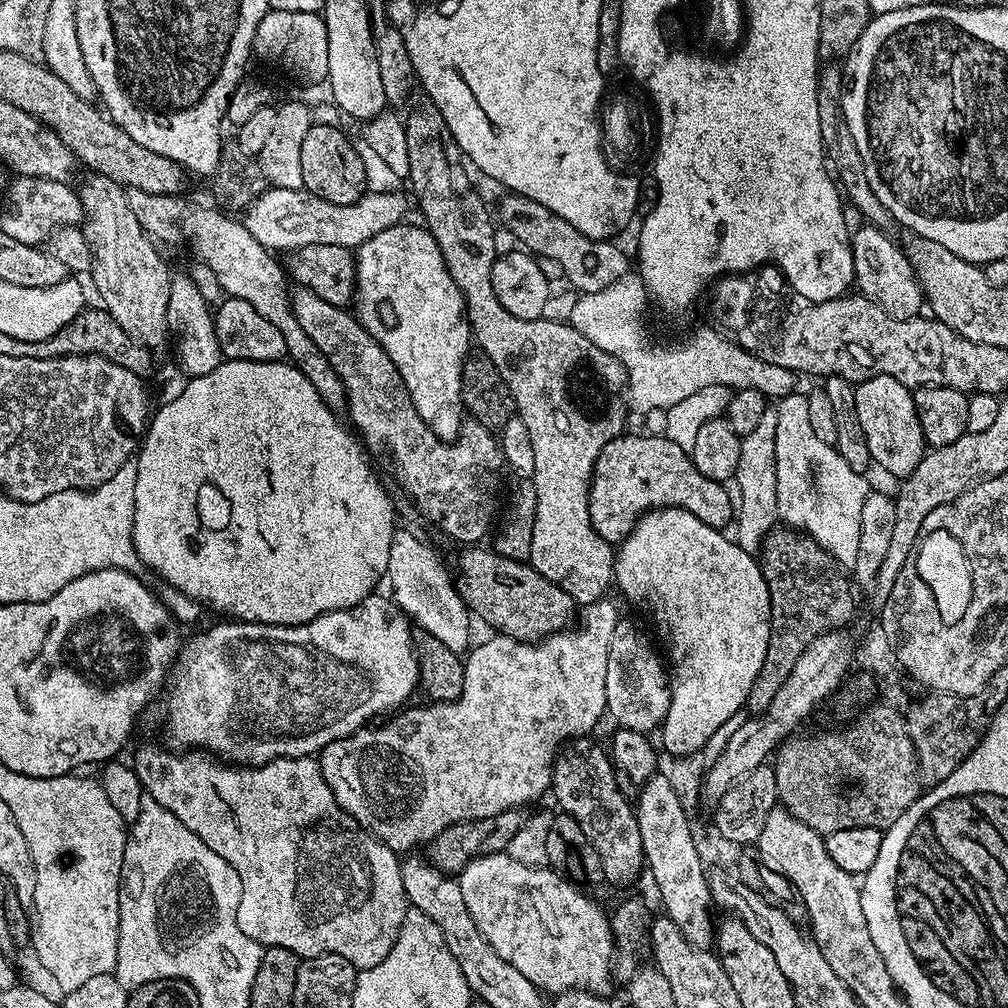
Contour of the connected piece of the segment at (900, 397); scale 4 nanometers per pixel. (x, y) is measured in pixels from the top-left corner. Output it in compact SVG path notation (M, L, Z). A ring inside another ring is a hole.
M875 376L855 385L856 414L872 455L871 463L885 468L892 476L909 476L922 462L926 451L924 435L918 422L912 392L902 382L889 376Z

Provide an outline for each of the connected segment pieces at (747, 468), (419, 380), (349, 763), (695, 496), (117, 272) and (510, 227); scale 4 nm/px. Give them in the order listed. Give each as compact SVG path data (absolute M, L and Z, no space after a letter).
M769 408L762 414L762 419L758 426L744 436L740 443L738 466L736 467L736 475L734 484L738 486L740 500L738 496L738 505L736 508L736 521L734 524L734 539L738 546L742 546L742 550L753 554L759 553L760 545L763 544L764 538L775 527L778 520L777 514L777 467L774 464L774 441L775 427L777 426L777 412L774 408Z
M401 222L390 226L390 230L382 230L382 234L374 234L374 238L370 238L365 244L361 244L359 248L355 249L354 315L363 328L374 338L374 342L378 342L378 346L382 346L382 350L386 350L386 354L390 354L390 362L394 362L394 366L398 366L398 374L402 374L402 382L414 402L414 410L418 410L418 418L422 418L422 422L426 422L430 426L430 430L434 430L438 439L450 441L459 434L461 423L466 416L464 399L462 398L462 366L469 355L470 345L473 343L472 330L468 326L468 314L464 311L464 295L458 290L454 278L450 278L450 274L446 270L446 262L442 258L442 250L438 246L438 242L434 242L427 227L421 226L419 223L417 223L418 225L408 223Z
M610 599L595 600L593 604L587 605L579 613L578 624L580 620L580 629L577 632L572 632L573 630L555 632L554 635L545 636L535 642L515 640L509 636L492 634L489 640L482 641L477 648L475 645L467 653L464 660L464 685L462 686L462 694L457 700L428 702L425 703L425 708L408 706L388 718L393 718L393 720L385 719L380 722L385 722L385 724L377 723L375 726L365 726L346 738L338 738L334 742L330 742L320 751L318 759L322 770L322 778L326 778L326 786L330 786L338 806L342 806L342 810L346 810L346 814L350 814L350 818L354 818L357 825L370 833L375 840L381 840L386 846L390 846L390 850L394 850L397 854L404 854L409 850L416 850L419 844L421 846L427 845L429 841L435 839L447 827L454 826L455 823L490 818L512 809L523 809L524 804L538 799L543 792L547 793L552 783L552 765L561 745L570 740L587 737L591 733L588 731L600 719L605 719L606 716L606 696L604 694L606 658L608 657L608 643L618 623L616 604Z
M621 434L615 436L606 446L602 446L602 454L598 454L598 462L594 462L592 481L588 491L588 509L590 510L590 522L598 534L606 543L619 546L625 538L634 530L641 516L646 515L652 509L676 507L689 511L695 518L700 518L708 526L716 529L727 529L734 520L734 500L728 497L728 492L723 483L718 480L706 478L694 466L689 452L682 450L682 446L674 446L668 437L663 434L657 436L628 436Z
M88 174L85 177L78 195L84 211L84 237L92 255L92 284L119 331L149 350L160 348L164 336L166 340L169 335L166 310L172 289L170 271L156 253L157 245L152 237L144 231L138 218L134 218L125 185L105 176Z
M504 194L504 197L500 200L500 216L498 212L498 220L502 228L502 223L504 223L505 230L520 243L517 245L521 249L527 250L541 261L547 262L549 260L550 263L557 264L564 271L565 278L573 284L569 285L577 293L583 294L594 290L606 290L606 286L610 286L610 282L618 282L618 278L622 278L622 274L626 274L630 270L628 256L616 245L616 242L586 238L586 234L574 230L574 226L570 226L570 222L566 222L566 218L558 218L558 214L554 214L550 210L546 210L546 206L541 206L540 203L534 202L534 198Z

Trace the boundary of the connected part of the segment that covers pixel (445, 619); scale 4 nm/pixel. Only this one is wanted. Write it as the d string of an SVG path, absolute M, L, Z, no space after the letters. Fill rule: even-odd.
M404 526L397 527L390 542L390 562L387 579L392 580L391 599L395 600L401 612L407 616L419 631L430 634L452 652L464 654L469 651L468 616L469 609L460 599L457 591L448 585L448 576L440 560Z

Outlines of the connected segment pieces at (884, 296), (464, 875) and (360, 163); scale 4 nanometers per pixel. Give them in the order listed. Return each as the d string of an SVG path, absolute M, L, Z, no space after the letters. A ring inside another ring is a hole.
M863 226L851 233L852 257L854 258L854 281L868 299L873 300L886 314L899 320L915 320L921 315L926 301L924 291L920 288L920 281L916 279L916 272L908 261L905 249L900 248L887 235L887 231L875 226Z
M502 851L473 858L458 873L458 879L466 910L470 910L482 938L494 946L498 958L510 962L534 987L548 994L569 988L608 992L614 977L609 913L583 896L567 876L547 866L522 866Z
M314 122L310 126L310 130L306 130L306 139L302 141L302 182L307 191L313 192L316 196L321 196L324 200L329 200L335 204L349 204L364 195L366 191L364 159L360 157L357 145L352 145L344 137L342 129L335 128L332 124Z

